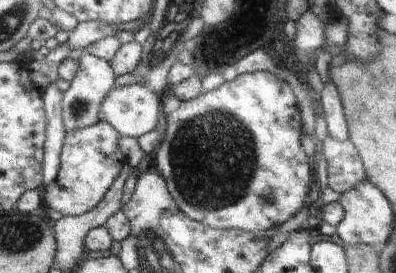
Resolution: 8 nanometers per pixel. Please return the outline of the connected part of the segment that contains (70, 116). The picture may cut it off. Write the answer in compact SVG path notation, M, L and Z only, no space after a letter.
M83 49L74 60L78 62L78 72L76 72L74 80L70 82L70 87L64 93L64 99L62 100L63 118L68 132L93 126L103 120L101 107L103 101L114 88L117 77L111 63L90 54L87 49Z

